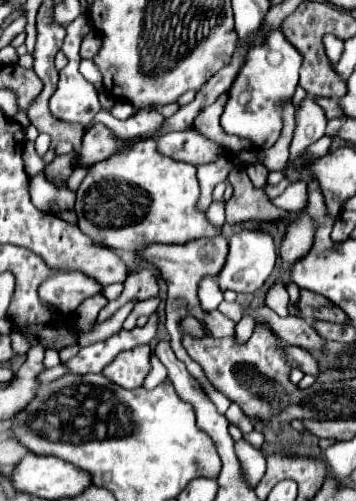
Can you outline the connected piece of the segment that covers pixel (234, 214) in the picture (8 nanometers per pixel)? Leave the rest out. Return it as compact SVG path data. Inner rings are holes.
M231 169L229 183L233 185L235 193L233 199L225 203L225 221L245 223L245 221L279 221L289 217L289 213L279 211L267 197L263 189L255 189L251 179L247 177L245 169Z

